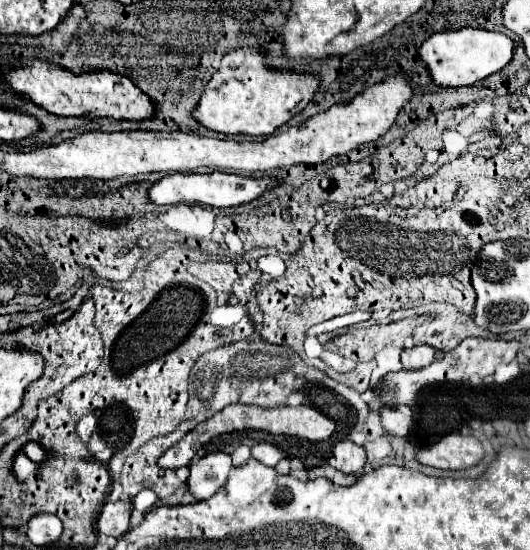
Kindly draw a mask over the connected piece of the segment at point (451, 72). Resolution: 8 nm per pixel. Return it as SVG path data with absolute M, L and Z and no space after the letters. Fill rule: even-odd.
M465 27L459 31L447 31L447 33L435 33L431 39L427 39L421 49L419 57L427 63L429 73L433 81L441 87L461 87L461 85L473 85L503 67L511 63L513 59L513 41L505 33L493 33L483 29Z

